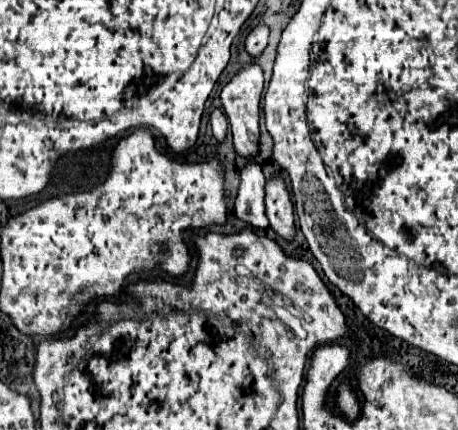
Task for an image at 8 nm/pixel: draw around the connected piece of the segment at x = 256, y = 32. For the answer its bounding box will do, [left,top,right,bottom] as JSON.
[245,24,269,56]

